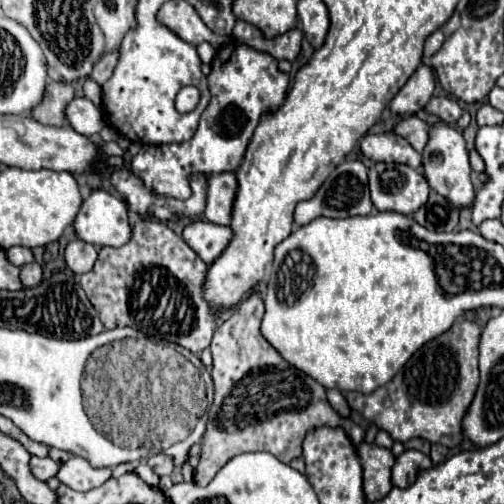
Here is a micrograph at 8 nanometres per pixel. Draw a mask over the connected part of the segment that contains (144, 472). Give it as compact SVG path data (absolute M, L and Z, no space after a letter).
M141 463L137 469L135 469L135 473L147 483L147 485L151 485L151 487L155 487L155 489L159 489L159 477L145 465L145 463Z

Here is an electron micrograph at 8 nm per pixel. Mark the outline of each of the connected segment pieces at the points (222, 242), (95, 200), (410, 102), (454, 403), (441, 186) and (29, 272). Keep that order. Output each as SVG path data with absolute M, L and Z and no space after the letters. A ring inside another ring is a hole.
M205 219L195 221L183 229L183 239L205 261L205 265L211 265L211 261L215 261L215 257L219 257L219 253L227 249L231 237L231 227L213 225Z
M105 189L91 191L75 217L75 233L79 239L97 247L125 245L131 241L131 223L125 201Z
M421 65L409 77L409 81L401 87L401 91L393 97L391 111L399 113L399 115L407 115L407 113L411 115L411 113L417 113L419 109L423 109L435 91L433 73L435 71L429 65Z
M455 321L455 325L447 333L425 343L389 381L389 387L383 385L371 395L347 393L345 399L349 407L359 411L367 421L373 421L379 429L387 431L393 441L405 443L411 437L421 437L431 443L441 443L447 447L459 445L463 441L461 419L479 385L479 335L481 327L475 321ZM403 397L407 411L403 411Z
M441 121L431 125L429 141L423 149L423 167L425 167L425 179L429 181L431 189L435 189L439 195L447 197L457 207L471 205L475 191L473 191L473 183L471 183L469 151L467 151L465 139L459 129L453 129Z
M29 263L21 267L21 281L25 287L35 287L43 279L43 269L37 263Z

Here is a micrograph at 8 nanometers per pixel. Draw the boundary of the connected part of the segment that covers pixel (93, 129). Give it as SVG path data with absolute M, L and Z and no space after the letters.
M75 97L67 103L65 109L65 117L69 121L69 125L87 137L97 135L103 127L105 127L105 119L103 113L99 111L99 107L95 107L87 97Z

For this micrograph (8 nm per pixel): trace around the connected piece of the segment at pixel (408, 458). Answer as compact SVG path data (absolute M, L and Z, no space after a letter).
M403 451L403 455L397 457L395 467L393 467L393 475L391 481L395 487L399 489L407 489L409 485L415 483L415 477L423 471L423 469L431 469L431 459L429 455L423 455L421 451Z

